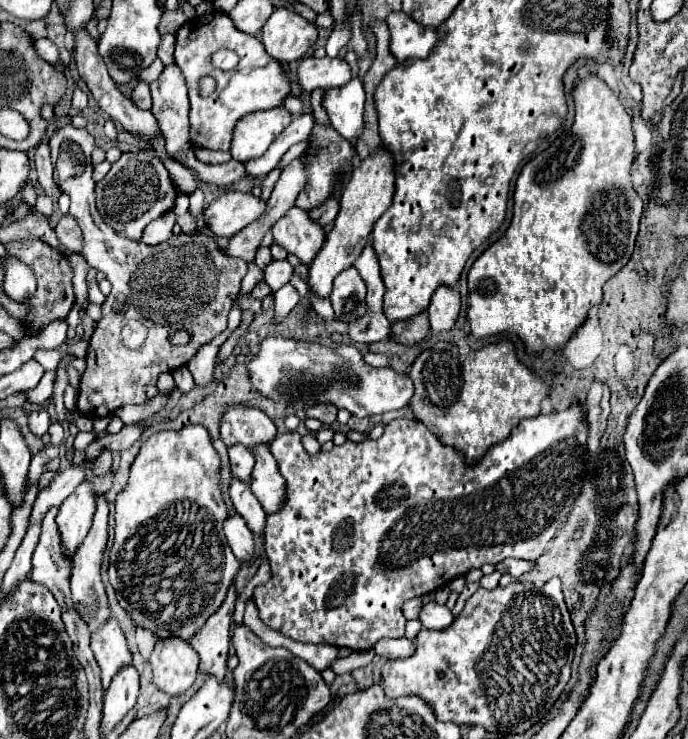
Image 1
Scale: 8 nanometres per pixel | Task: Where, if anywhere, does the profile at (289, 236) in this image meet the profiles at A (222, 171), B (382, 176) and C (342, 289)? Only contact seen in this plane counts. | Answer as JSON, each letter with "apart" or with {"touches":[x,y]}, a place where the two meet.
{"A":"apart","B":{"touches":[319,251]},"C":"apart"}

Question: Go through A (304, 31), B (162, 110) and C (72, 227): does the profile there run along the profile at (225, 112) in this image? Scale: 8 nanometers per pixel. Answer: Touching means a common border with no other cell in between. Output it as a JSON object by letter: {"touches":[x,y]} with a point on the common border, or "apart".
{"A":{"touches":[269,54]},"B":{"touches":[188,99]},"C":"apart"}

